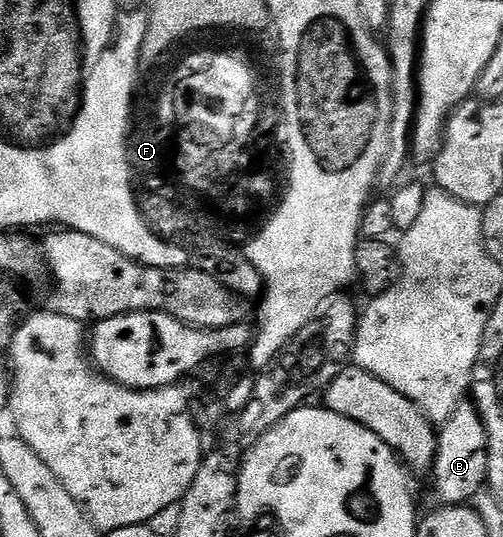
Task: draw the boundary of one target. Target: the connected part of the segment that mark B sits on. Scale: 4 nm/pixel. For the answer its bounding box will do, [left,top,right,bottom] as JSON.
[435,400,487,506]

